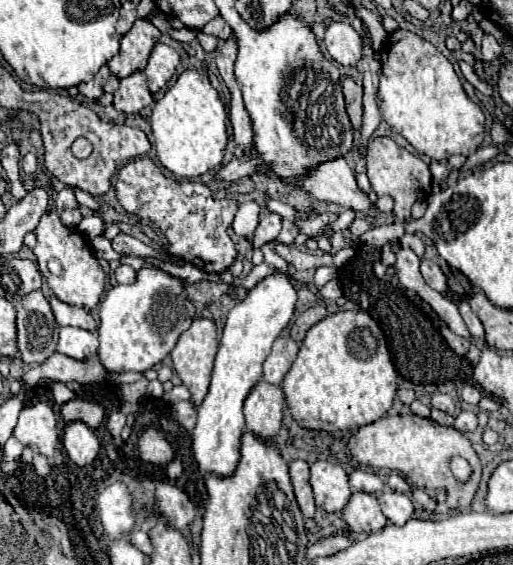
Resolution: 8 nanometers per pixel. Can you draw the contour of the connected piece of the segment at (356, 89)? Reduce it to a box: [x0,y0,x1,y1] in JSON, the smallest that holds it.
[342,78,362,130]

